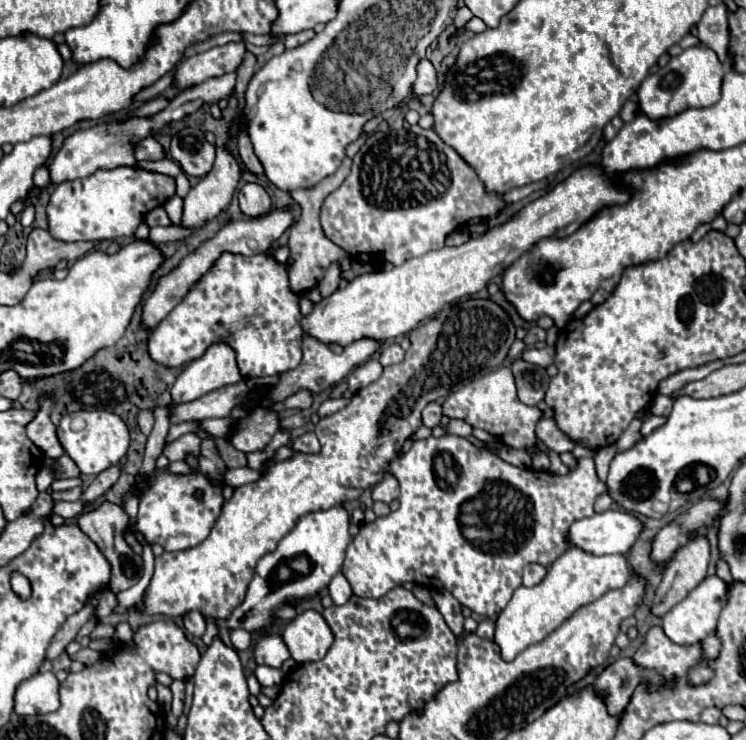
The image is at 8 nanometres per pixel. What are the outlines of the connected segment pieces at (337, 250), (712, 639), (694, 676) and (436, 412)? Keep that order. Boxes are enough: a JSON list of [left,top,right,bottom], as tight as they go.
[[288,157,352,293],[702,633,720,659],[688,665,712,683],[422,403,442,427]]

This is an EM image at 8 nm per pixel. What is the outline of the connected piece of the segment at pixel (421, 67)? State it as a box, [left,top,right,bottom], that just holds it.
[412,59,438,95]

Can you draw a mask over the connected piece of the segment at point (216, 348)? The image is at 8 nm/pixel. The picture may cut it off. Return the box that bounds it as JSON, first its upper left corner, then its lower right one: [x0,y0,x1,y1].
[170,343,240,405]

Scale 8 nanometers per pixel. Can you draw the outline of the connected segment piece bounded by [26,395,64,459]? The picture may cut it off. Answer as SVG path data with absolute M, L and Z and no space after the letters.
M42 395L38 403L40 403L40 407L38 407L34 419L26 425L26 435L46 457L58 459L64 455L64 449L62 449L60 441L56 441L56 425L52 425L52 421L50 421L50 411L56 401L48 395Z

